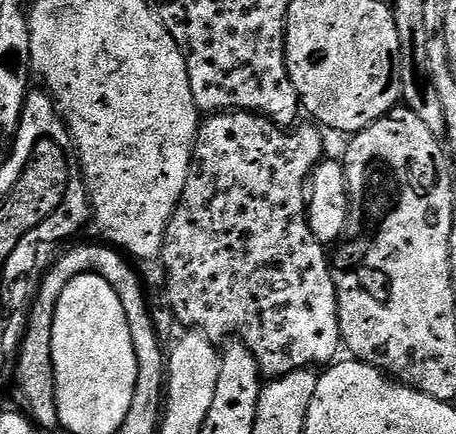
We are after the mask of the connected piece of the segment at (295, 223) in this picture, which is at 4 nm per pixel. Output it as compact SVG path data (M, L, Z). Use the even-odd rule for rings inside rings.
M218 111L212 115L206 116L204 120L198 124L197 127L197 142L193 148L193 162L189 168L189 174L187 175L187 183L183 187L183 195L179 199L179 203L175 207L175 211L171 215L169 220L169 226L165 232L165 242L161 248L160 260L165 265L166 271L166 286L167 294L169 293L168 304L173 310L173 314L176 320L181 325L189 325L185 327L192 327L194 330L200 331L210 339L218 339L217 337L225 337L224 339L236 339L238 341L244 341L245 346L250 349L255 355L258 365L261 367L261 372L266 378L272 379L274 377L282 377L287 373L294 373L297 369L307 369L310 367L325 367L330 364L338 356L337 352L342 352L343 342L341 339L341 320L337 314L337 277L335 276L334 266L331 264L331 257L325 254L326 246L318 239L314 233L312 226L309 225L309 214L307 212L307 182L313 176L313 170L321 164L325 153L325 141L321 138L322 130L318 128L316 124L309 123L311 125L298 124L292 131L286 131L282 126L278 125L272 119L256 112L256 111Z

